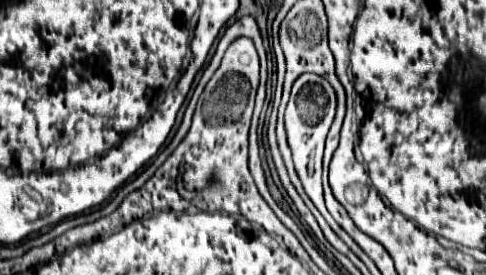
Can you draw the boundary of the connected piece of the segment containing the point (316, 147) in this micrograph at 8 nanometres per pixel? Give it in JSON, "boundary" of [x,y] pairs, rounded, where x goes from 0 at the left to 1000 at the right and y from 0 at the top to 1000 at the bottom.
{"boundary":[[[628,265],[615,273],[611,295],[603,302],[603,331],[599,331],[599,360],[591,375],[586,396],[586,469],[591,469],[591,513],[603,556],[603,593],[611,615],[611,636],[628,680],[628,702],[636,709],[636,724],[648,738],[648,753],[656,760],[656,775],[669,789],[669,804],[693,833],[689,796],[677,782],[669,731],[665,731],[665,680],[660,680],[660,578],[665,578],[665,535],[669,535],[669,498],[673,476],[685,447],[689,425],[689,382],[693,382],[693,353],[689,331],[681,316],[681,302],[673,287],[660,287],[660,273],[644,273],[644,265]]]}

